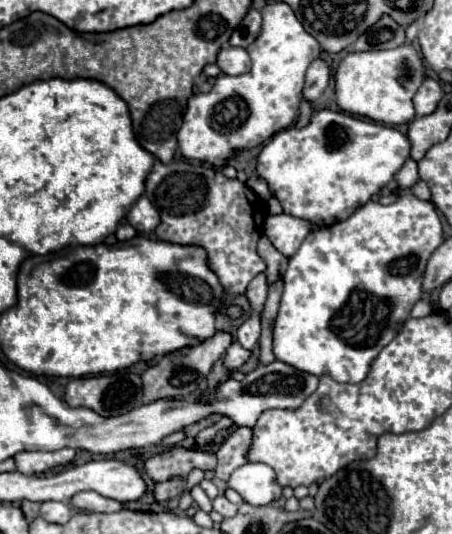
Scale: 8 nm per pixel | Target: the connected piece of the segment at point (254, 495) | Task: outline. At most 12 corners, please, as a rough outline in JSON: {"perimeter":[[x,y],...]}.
{"perimeter":[[265,463],[235,469],[227,485],[253,507],[281,497]]}

